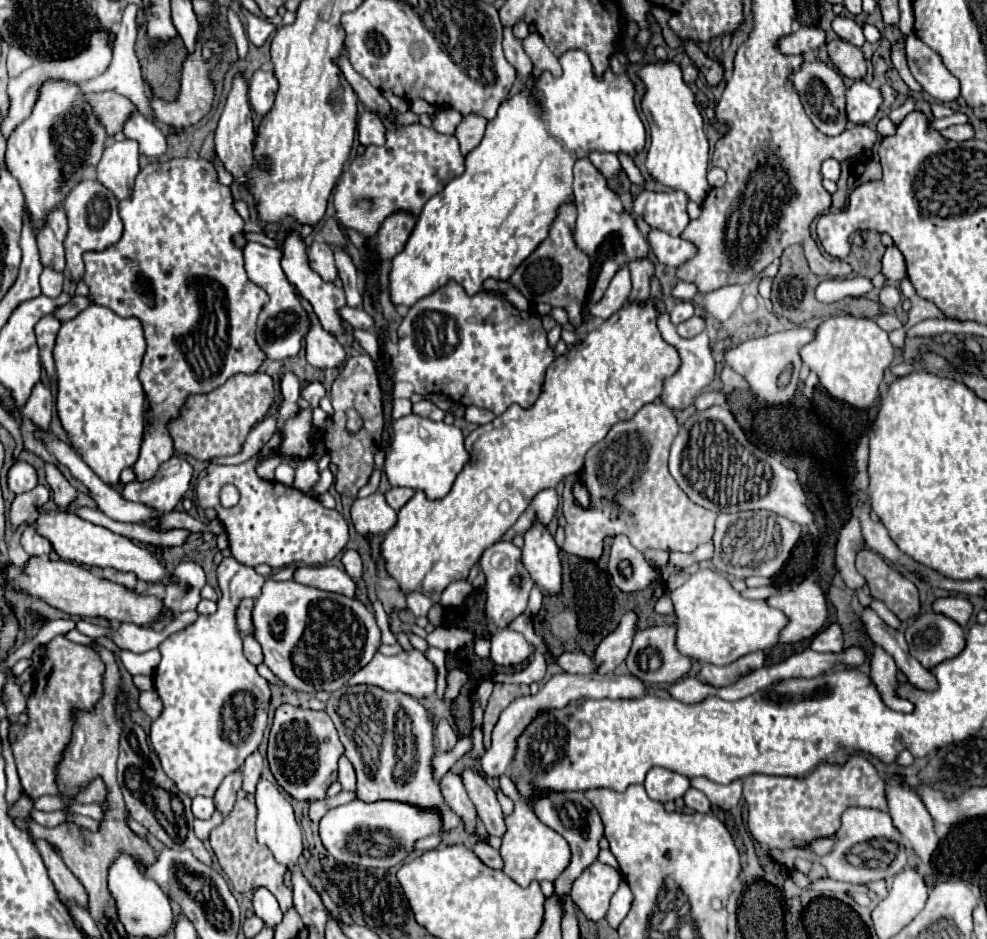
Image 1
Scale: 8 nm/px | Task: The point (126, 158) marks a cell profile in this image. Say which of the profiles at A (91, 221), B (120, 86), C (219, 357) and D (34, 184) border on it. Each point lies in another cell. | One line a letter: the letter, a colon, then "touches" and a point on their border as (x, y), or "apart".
A: touches (107, 189)
B: apart
C: touches (133, 186)
D: touches (98, 160)

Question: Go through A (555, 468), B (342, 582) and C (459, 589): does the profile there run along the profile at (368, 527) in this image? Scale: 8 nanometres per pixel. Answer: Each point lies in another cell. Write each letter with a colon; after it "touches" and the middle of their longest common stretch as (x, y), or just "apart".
A: touches (394, 524)
B: apart
C: apart

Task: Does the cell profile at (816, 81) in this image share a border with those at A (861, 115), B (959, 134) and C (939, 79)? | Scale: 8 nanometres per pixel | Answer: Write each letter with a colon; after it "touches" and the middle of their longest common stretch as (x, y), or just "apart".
A: touches (845, 107)
B: apart
C: apart

